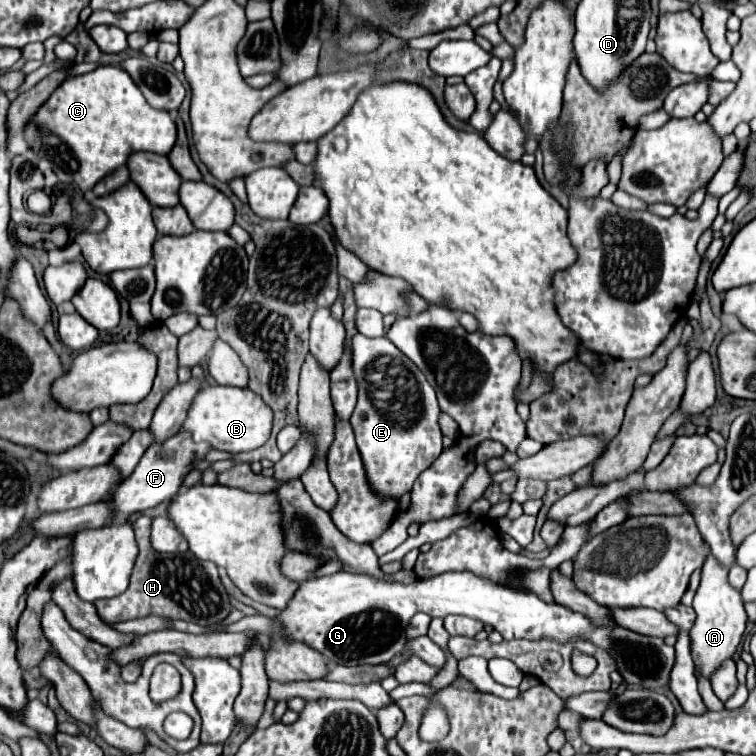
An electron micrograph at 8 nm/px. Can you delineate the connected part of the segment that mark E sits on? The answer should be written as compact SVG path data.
M357 333L351 339L351 351L353 351L353 373L359 385L359 399L355 405L355 411L351 415L351 427L355 431L357 447L361 451L363 463L367 467L367 475L371 479L371 487L383 495L401 497L405 491L409 491L415 483L415 479L433 465L433 461L443 451L443 435L439 427L439 405L435 397L435 389L427 383L425 375L407 359L387 337L369 339L361 333Z

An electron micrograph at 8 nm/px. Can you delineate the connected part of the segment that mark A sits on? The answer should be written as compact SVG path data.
M711 551L703 565L701 585L697 589L693 609L697 613L697 621L691 629L691 655L699 673L709 677L725 659L733 657L737 645L741 643L741 637L745 633L745 623L747 623L741 591L729 583L729 567L725 567L719 559L715 559Z

